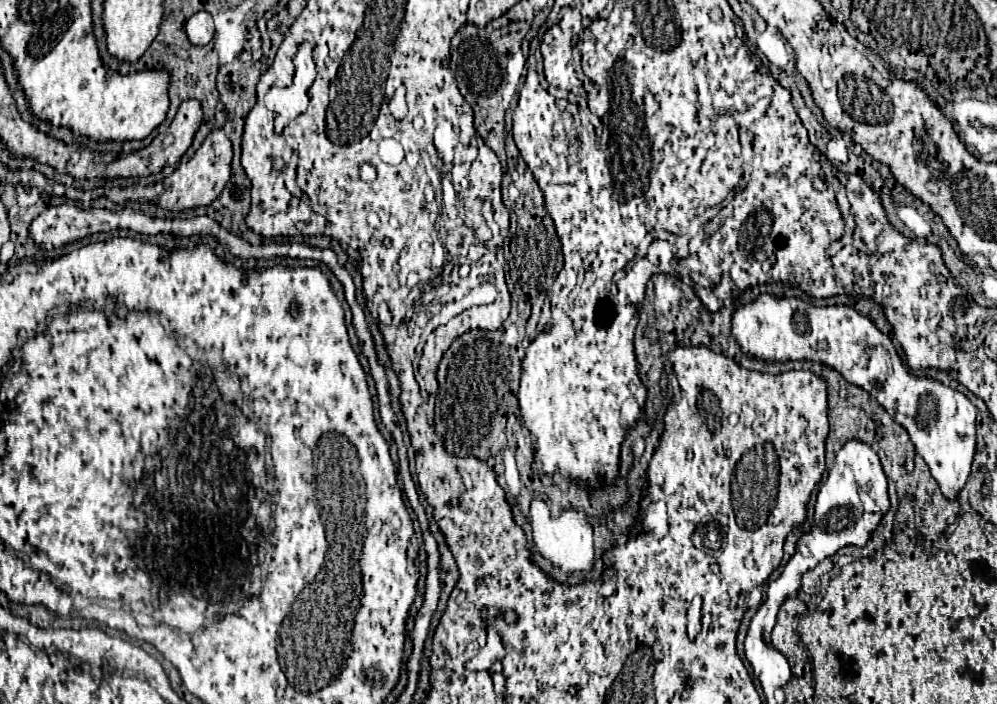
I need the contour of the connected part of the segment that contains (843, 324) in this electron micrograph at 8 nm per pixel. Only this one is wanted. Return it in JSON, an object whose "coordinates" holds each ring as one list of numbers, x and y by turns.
{"coordinates":[[760,294,754,302,738,306,732,314,732,334,740,344,742,352,770,362,786,362,786,360,816,360,824,362,830,368,838,370,846,380,866,390,870,396,886,408,886,412,906,428,910,440,916,446,916,452,928,464,934,480,938,482,942,494,948,500,954,500,956,494,964,488,970,476,970,464,976,450,976,406,958,390,944,386,932,378,918,378,910,374,904,366,896,348,888,334,884,334,868,316,860,314,852,306,834,304,834,306,808,306,802,298,792,296,776,296,776,294]]}

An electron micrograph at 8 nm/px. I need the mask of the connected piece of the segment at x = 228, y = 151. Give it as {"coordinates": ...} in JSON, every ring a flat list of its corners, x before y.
{"coordinates":[[216,128,206,136,204,144,196,150,196,154,186,164,178,166,160,184,152,184,152,186,132,184,128,188,102,188,104,190,102,194,110,196,118,204,122,204,126,200,156,202,162,208,170,210,170,212,178,212,178,210,186,210,186,208,194,208,194,206,208,206,222,192,222,188,226,186,226,182,232,174,230,162,232,162,232,142,230,142,228,134,224,132,224,128]]}

